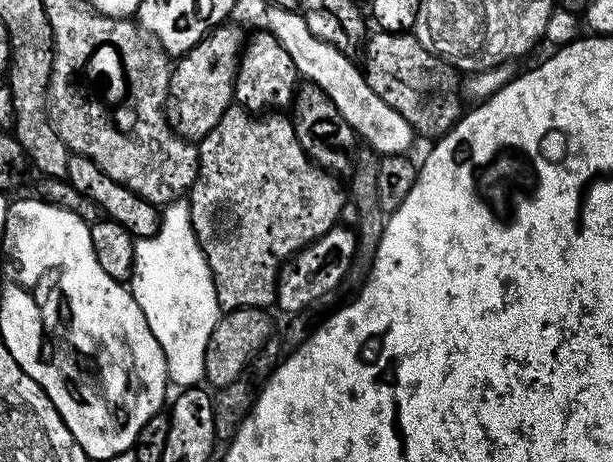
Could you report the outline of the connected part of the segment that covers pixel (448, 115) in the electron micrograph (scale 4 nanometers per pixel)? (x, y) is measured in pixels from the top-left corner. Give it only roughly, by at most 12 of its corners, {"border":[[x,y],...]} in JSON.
{"border":[[408,32],[370,35],[367,86],[418,137],[463,115],[457,69]]}

